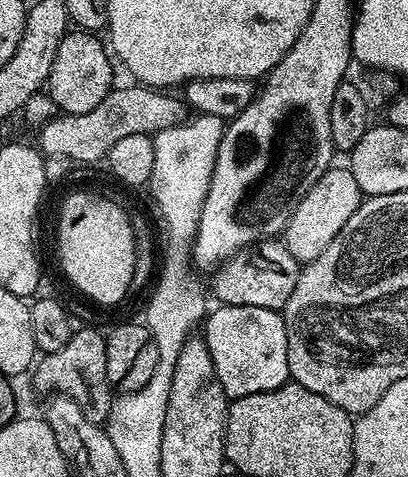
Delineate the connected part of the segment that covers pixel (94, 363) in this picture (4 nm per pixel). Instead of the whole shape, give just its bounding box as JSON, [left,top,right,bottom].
[34,327,114,424]

